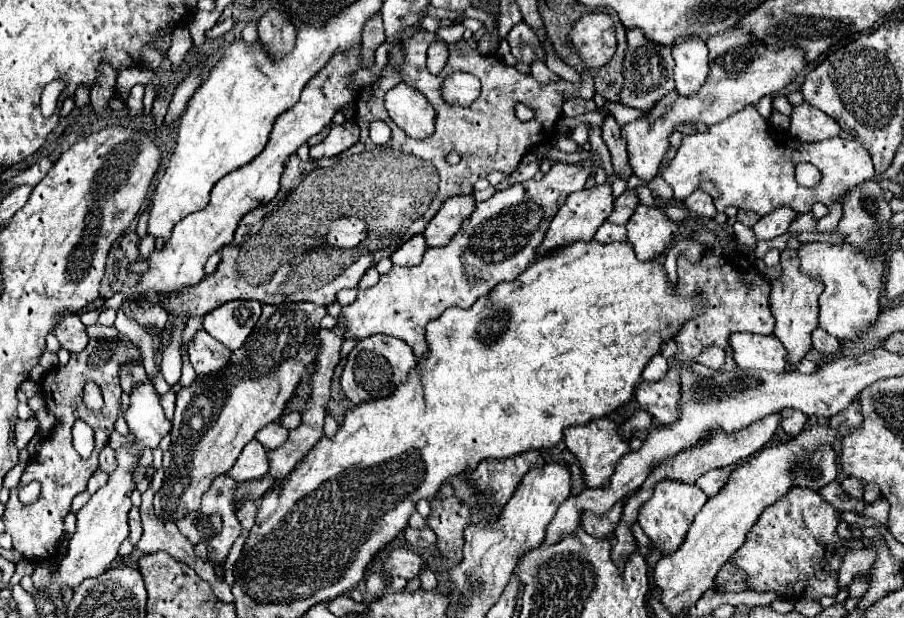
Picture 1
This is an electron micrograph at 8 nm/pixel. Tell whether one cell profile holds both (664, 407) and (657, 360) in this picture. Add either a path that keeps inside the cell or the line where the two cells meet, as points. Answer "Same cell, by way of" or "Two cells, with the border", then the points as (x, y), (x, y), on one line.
Two cells, with the border (642, 379), (646, 380), (647, 382), (658, 382), (660, 379), (663, 379), (665, 377), (665, 374), (667, 374), (667, 370), (672, 365)

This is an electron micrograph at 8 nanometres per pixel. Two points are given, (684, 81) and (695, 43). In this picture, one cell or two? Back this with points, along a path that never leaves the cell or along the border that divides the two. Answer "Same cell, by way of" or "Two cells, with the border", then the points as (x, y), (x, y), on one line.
Same cell, by way of (679, 79), (690, 63)

